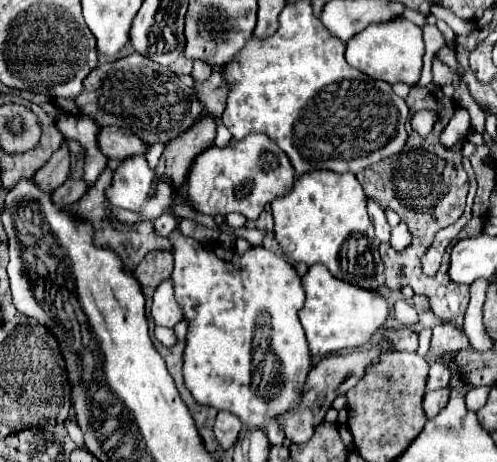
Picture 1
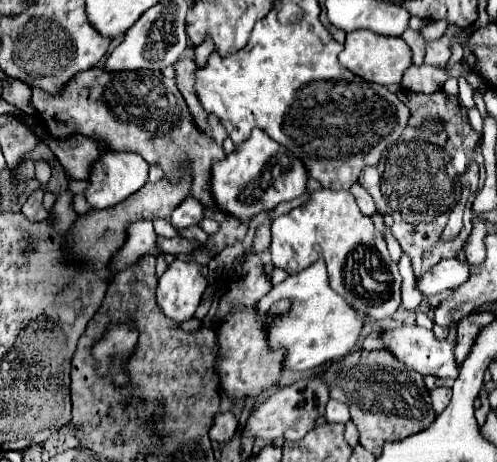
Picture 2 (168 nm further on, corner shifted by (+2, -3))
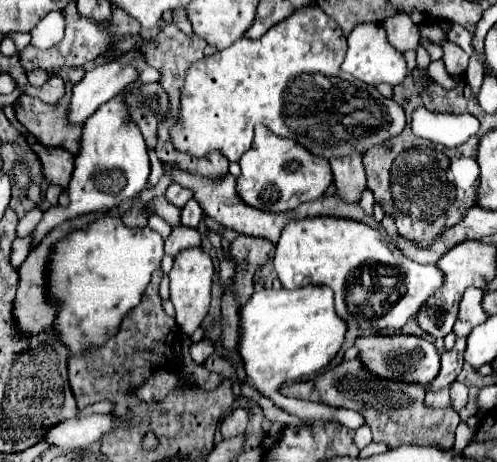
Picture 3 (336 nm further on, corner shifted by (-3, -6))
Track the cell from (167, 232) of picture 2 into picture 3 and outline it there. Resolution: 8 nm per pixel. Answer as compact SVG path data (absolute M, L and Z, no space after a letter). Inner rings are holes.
M152 214L152 216L150 216L148 226L150 226L154 232L158 232L162 238L168 238L168 234L170 234L170 230L172 230L172 226L170 226L164 218L160 218L158 214Z

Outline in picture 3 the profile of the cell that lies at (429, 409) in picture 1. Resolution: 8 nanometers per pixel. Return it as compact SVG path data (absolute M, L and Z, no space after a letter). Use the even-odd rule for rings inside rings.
M456 380L450 386L450 398L452 398L452 408L460 410L466 404L466 400L468 400L468 388L466 388L466 384L462 384L462 382Z

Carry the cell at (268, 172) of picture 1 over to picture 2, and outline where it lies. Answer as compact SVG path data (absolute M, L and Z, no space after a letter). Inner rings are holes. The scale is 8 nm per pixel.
M253 129L249 141L237 145L233 153L225 155L225 159L213 163L209 191L221 213L237 219L239 223L249 223L255 215L303 195L305 183L307 171L301 161L285 147L277 145L265 131Z

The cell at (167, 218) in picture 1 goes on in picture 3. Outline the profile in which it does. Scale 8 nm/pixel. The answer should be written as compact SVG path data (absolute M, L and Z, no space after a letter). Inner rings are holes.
M190 200L184 208L182 208L182 214L180 214L180 220L184 226L192 226L192 228L198 228L200 220L202 220L202 208L196 200Z

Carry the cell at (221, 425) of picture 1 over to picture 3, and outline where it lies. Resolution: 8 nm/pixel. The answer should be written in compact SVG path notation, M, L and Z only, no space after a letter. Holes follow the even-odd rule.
M234 410L230 412L222 426L220 426L220 432L222 432L222 438L234 438L234 436L240 436L246 432L246 424L248 424L248 414L246 410Z

